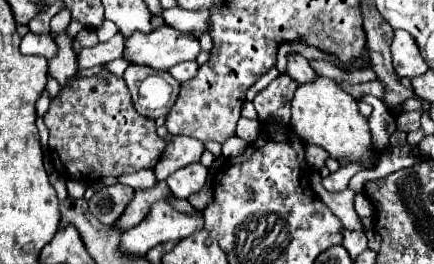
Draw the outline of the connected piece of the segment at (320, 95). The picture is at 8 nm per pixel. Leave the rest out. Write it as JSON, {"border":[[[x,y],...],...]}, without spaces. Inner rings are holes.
{"border":[[[317,76],[313,82],[301,84],[291,102],[291,130],[305,142],[317,144],[339,160],[349,156],[353,162],[373,162],[371,132],[367,120],[359,114],[357,100],[349,96],[335,80]]]}

